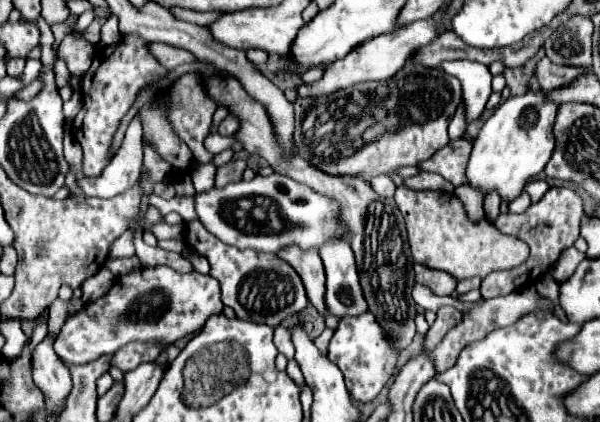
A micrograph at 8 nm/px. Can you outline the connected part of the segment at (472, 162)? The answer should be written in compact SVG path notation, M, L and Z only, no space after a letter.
M529 90L523 96L509 96L483 124L473 140L473 152L467 164L467 182L487 194L491 188L499 190L503 200L513 200L523 192L531 176L543 172L555 150L553 124L559 102L551 100L543 90Z

